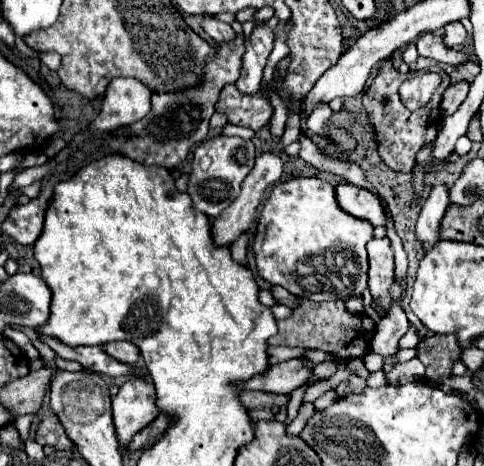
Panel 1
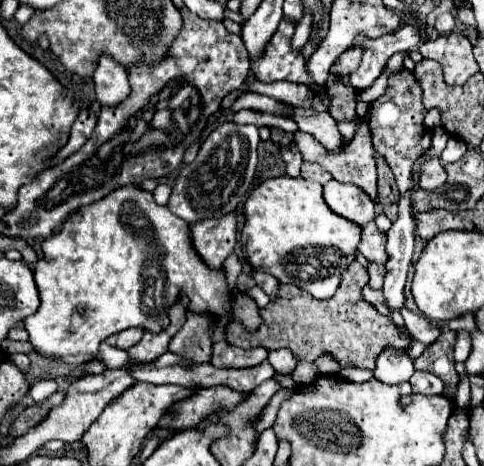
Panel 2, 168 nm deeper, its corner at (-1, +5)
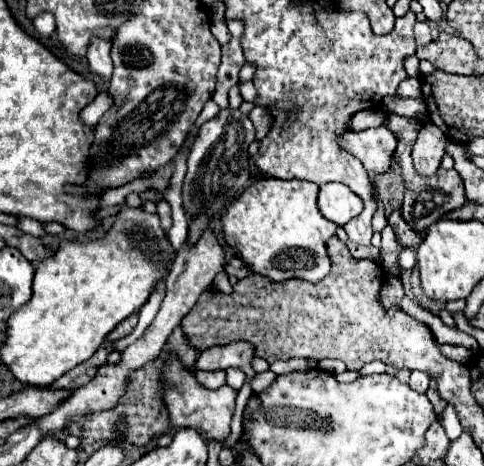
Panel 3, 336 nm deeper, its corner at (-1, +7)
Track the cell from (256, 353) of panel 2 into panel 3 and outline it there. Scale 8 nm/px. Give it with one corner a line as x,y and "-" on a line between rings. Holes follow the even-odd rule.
236,341
204,349
196,359
196,369
216,371
216,369
238,367
246,373
246,383
252,383
256,375
256,371
252,369
252,361
254,361
254,345
248,341

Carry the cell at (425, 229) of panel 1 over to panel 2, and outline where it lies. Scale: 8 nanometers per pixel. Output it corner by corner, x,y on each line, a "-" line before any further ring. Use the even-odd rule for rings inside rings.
422,157
422,167
420,167
420,177
418,183
422,189
434,191
436,187
442,187
446,183
446,171
440,163
440,157

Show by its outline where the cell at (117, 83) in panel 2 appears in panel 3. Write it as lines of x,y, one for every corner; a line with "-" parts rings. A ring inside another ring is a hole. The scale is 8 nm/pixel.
92,39
90,47
88,47
88,63
90,69
102,79
102,81
110,81
112,73
114,73
114,65
112,65
112,57
110,57
110,41
102,41
102,39

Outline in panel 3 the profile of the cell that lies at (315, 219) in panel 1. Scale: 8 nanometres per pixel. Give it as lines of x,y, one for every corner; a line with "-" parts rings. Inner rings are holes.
266,177
252,183
226,209
222,215
224,239
254,273
266,275
272,281
306,279
310,283
320,283
332,267
332,259
326,253
326,241
336,237
340,225
358,217
362,209
364,201
342,183
322,185
318,193
316,183

